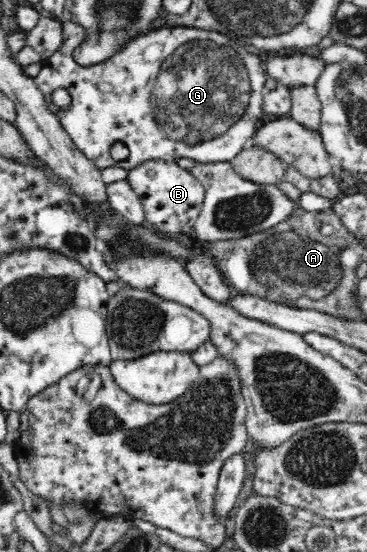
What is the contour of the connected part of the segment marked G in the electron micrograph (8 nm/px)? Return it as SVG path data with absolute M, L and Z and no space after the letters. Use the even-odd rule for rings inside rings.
M66 20L65 23L61 23L64 31L64 45L60 47L60 51L56 55L52 55L50 59L44 60L41 63L42 69L34 74L35 82L40 88L40 92L44 95L46 104L49 111L53 112L58 118L58 121L62 124L62 127L68 132L68 135L72 138L74 146L88 158L98 170L102 170L108 167L122 167L128 172L132 171L136 167L142 166L142 163L149 162L150 160L160 160L166 163L175 162L180 157L187 157L200 163L212 163L216 161L230 161L234 159L242 149L247 147L252 140L253 135L257 132L258 127L256 123L260 121L260 117L263 116L262 105L265 92L266 83L266 69L262 65L262 61L248 53L244 47L236 45L234 41L228 40L224 35L217 33L216 31L204 31L190 27L164 27L159 30L155 30L146 34L135 35L134 38L130 38L121 42L121 51L115 52L109 59L96 63L92 66L79 65L73 57L74 51L82 46L82 43L86 43L88 34L84 28L78 26L76 23ZM57 89L66 89L72 102L68 109L61 109L54 105L52 101L52 94ZM116 142L122 142L128 148L128 159L122 161L116 161L112 159L110 148Z

